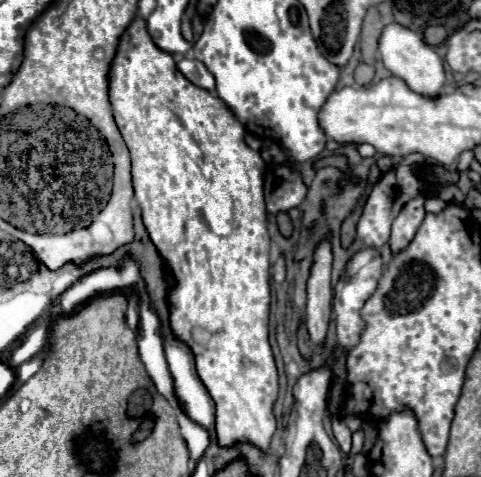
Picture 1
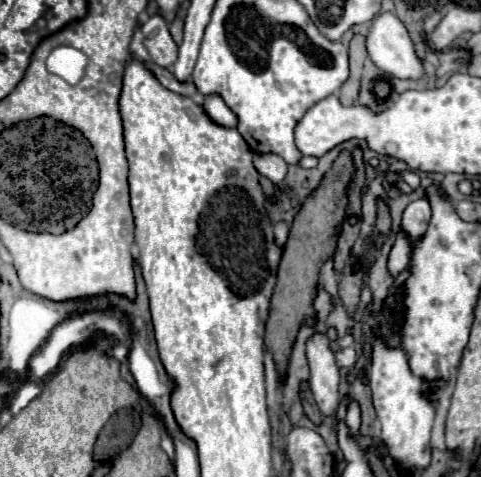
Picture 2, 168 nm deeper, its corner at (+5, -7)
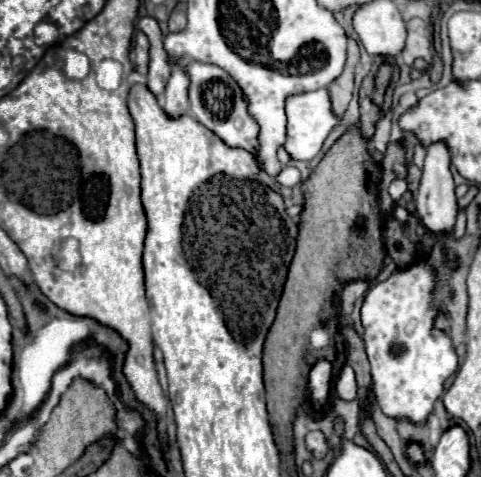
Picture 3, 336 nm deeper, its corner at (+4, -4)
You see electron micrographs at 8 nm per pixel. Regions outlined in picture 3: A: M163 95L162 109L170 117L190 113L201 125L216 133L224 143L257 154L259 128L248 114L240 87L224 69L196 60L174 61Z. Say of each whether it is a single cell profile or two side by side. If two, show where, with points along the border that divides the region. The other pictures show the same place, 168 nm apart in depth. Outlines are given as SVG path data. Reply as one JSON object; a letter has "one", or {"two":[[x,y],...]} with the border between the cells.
{"A":{"two":[[188,60],[184,68],[189,79],[188,101],[190,103],[190,112]]}}

